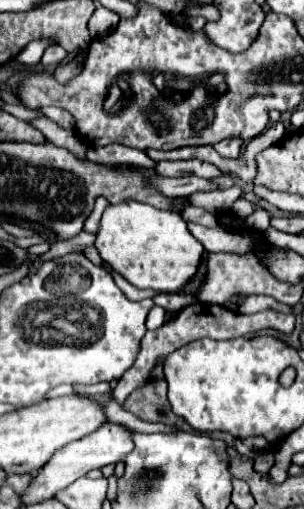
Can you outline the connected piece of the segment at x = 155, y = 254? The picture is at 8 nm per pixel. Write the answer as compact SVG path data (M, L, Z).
M124 202L104 210L96 250L132 286L166 294L178 294L194 278L204 256L204 246L192 236L178 212L158 210L140 202Z

